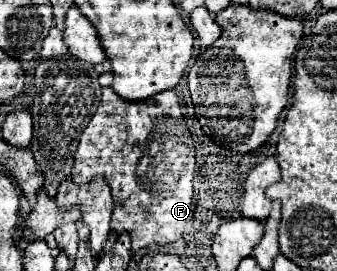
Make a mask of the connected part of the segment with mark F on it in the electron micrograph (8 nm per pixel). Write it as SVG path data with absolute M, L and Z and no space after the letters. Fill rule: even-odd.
M102 88L98 112L90 118L90 124L80 136L72 180L92 182L94 178L102 178L112 186L114 208L110 228L116 234L128 232L134 252L148 246L172 244L178 242L178 238L184 240L184 244L210 246L218 226L240 216L242 192L240 186L232 186L230 170L222 168L222 158L218 158L218 170L198 170L196 176L192 174L192 166L184 166L184 160L188 164L188 120L190 118L182 118L182 108L174 90L160 92L144 102L126 102L118 98L112 88Z

